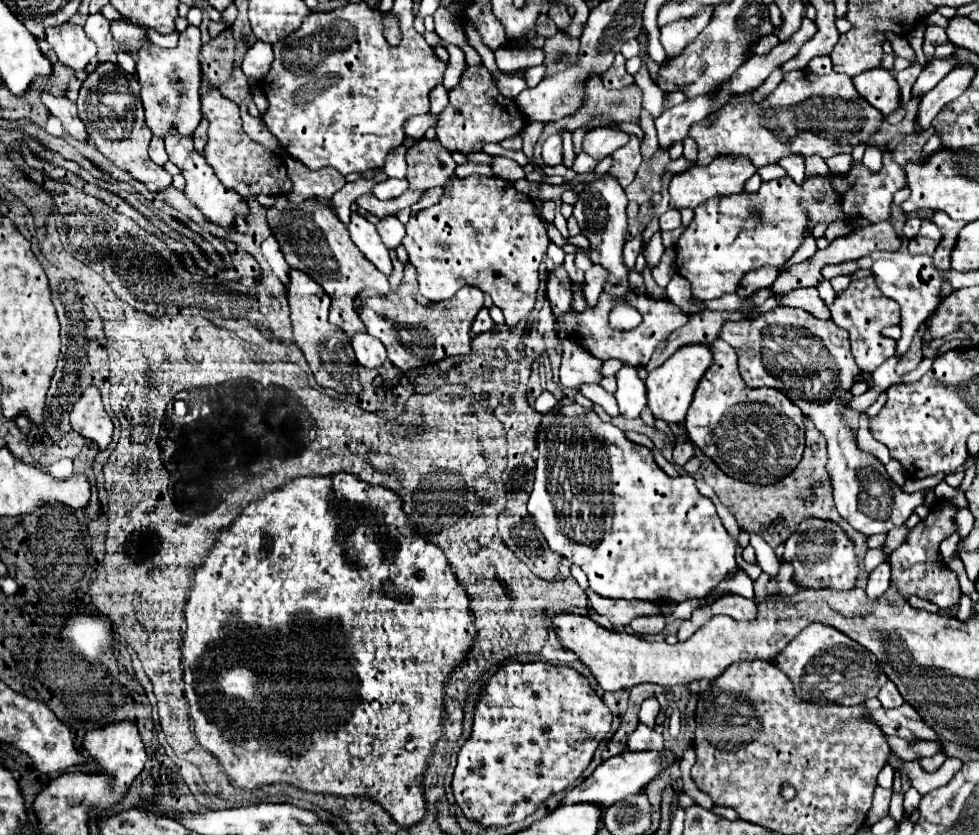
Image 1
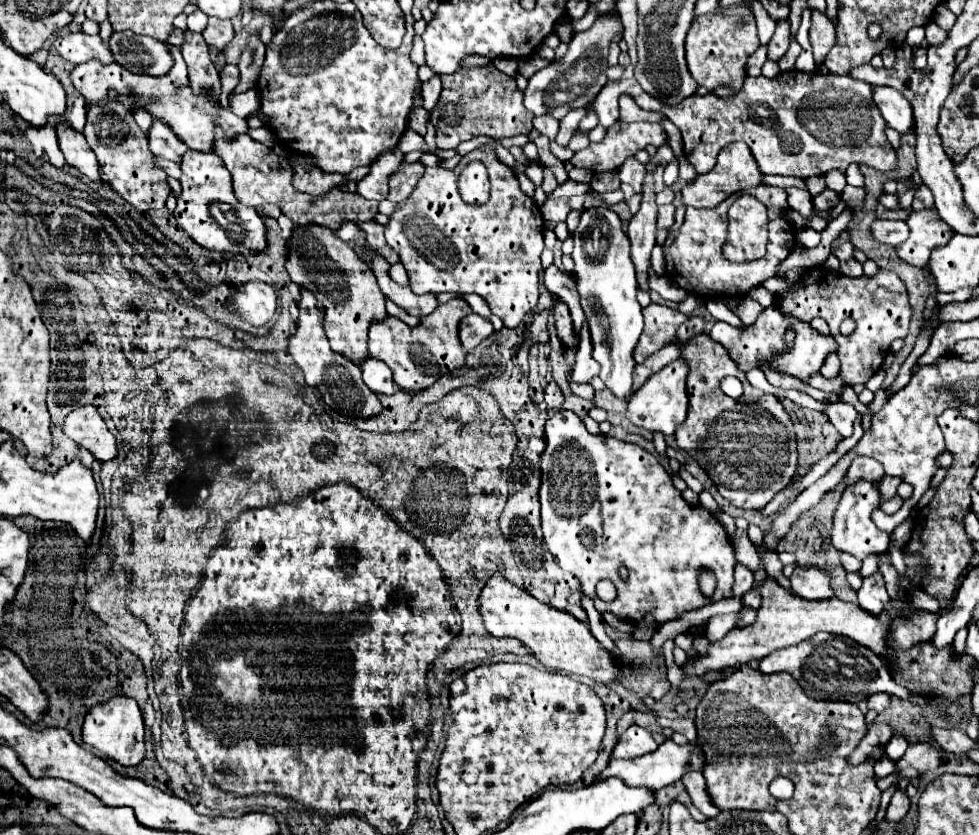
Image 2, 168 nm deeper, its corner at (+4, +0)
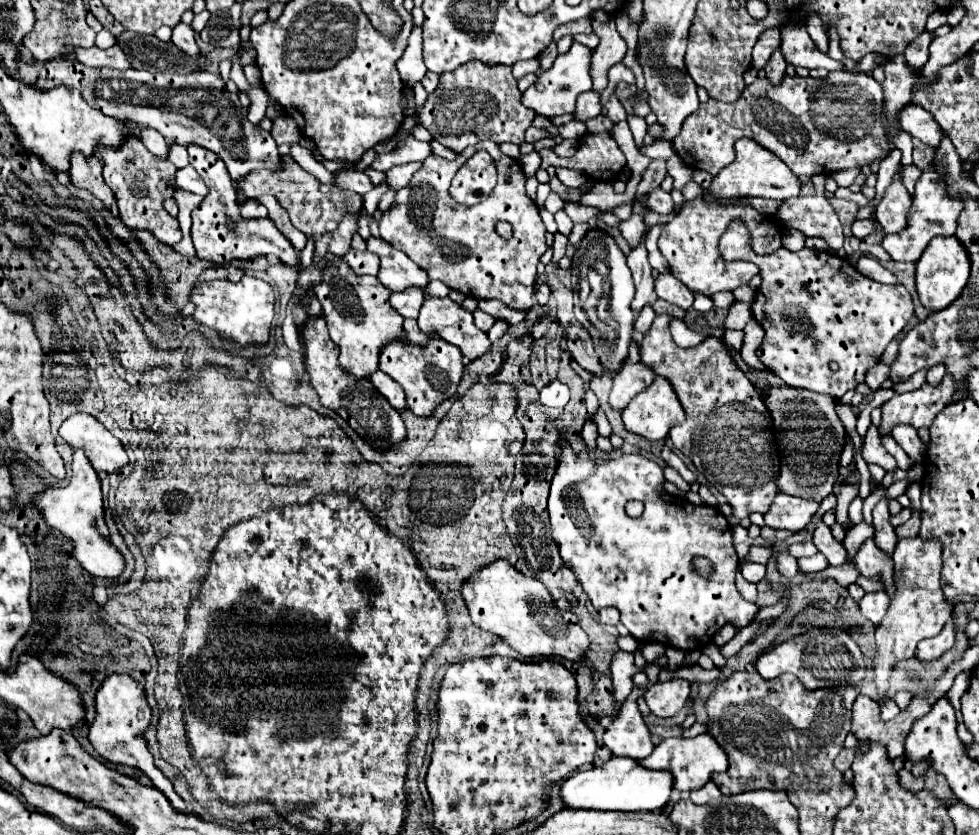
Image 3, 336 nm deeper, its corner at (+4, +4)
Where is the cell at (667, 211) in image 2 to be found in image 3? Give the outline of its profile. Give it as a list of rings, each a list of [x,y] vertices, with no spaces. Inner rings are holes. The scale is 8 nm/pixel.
[[[655,188],[651,190],[649,194],[645,194],[645,202],[647,206],[657,212],[657,214],[671,214],[673,212],[673,200],[671,200],[671,194],[661,190],[661,188]]]

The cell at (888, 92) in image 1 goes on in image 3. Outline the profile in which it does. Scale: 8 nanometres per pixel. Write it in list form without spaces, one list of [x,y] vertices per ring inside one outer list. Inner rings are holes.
[[[919,104],[903,106],[897,114],[897,122],[907,134],[919,138],[921,142],[925,142],[929,146],[937,146],[937,140],[941,140],[941,136],[943,136],[941,128],[937,128],[933,116],[929,116],[929,112]]]

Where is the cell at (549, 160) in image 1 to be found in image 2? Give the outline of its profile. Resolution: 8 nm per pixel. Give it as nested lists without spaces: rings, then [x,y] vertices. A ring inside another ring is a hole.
[[[585,108],[575,110],[575,112],[569,112],[569,114],[561,120],[561,130],[559,130],[555,142],[561,144],[561,146],[567,146],[569,140],[573,138],[573,134],[575,134],[577,128],[579,128],[579,122],[581,122],[585,116],[587,116],[587,110],[585,110]]]

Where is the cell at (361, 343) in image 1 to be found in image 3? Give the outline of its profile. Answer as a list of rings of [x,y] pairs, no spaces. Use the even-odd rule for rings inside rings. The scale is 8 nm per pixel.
[[[375,370],[375,372],[369,376],[369,380],[371,380],[373,386],[389,400],[389,404],[391,404],[395,410],[405,408],[405,392],[403,392],[403,388],[401,388],[389,374],[385,374],[385,372],[381,372],[381,370]]]

